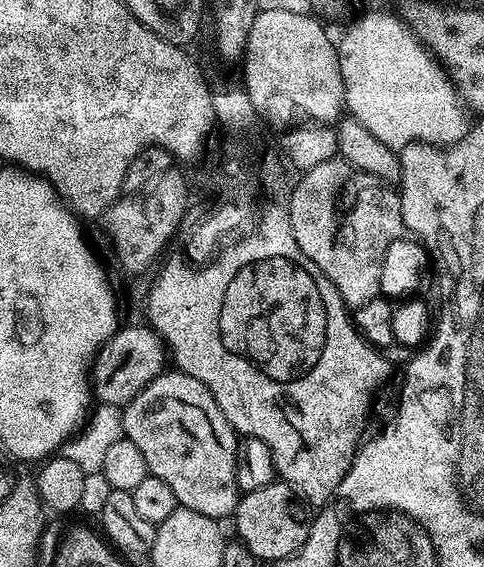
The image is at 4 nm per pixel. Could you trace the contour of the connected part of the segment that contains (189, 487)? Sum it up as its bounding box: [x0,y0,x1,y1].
[123,371,238,519]

